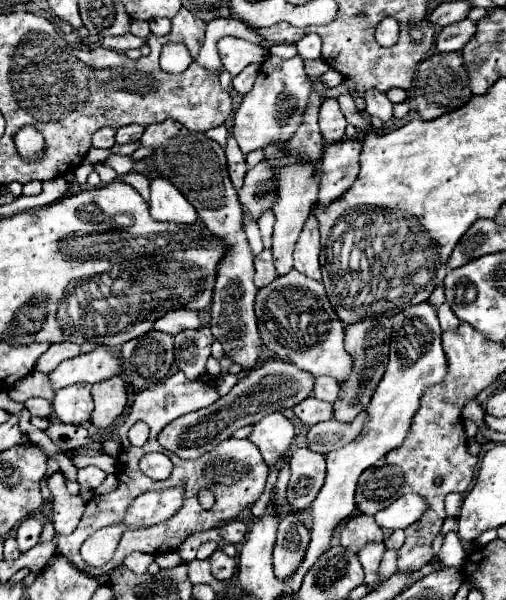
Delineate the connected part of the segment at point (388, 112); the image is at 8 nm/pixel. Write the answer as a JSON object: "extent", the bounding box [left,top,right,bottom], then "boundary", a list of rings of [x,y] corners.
{"extent":[364,91,392,123],"boundary":[[[368,91],[364,95],[364,101],[366,101],[366,113],[370,117],[378,117],[382,119],[384,123],[392,119],[392,103],[388,101],[386,93],[380,93],[380,91]]]}

